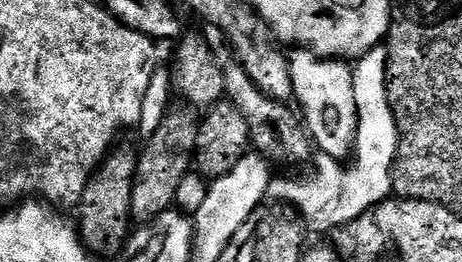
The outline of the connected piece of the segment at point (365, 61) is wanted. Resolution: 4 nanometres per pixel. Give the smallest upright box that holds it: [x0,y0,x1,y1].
[269,48,398,235]

